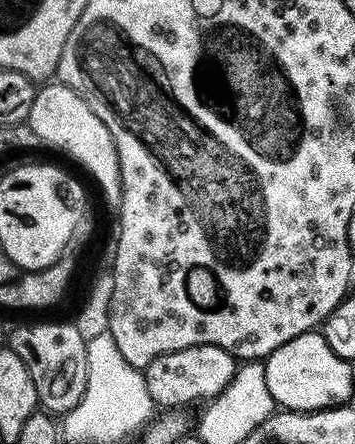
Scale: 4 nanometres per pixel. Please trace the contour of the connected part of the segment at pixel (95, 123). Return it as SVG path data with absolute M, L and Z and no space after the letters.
M61 83L43 84L38 89L36 99L32 99L28 124L32 127L32 131L36 131L43 146L51 145L52 148L67 153L72 160L79 161L98 180L98 185L108 200L114 203L121 202L122 179L118 172L116 143L108 127L104 127L104 123L96 119L96 111L92 111L88 103L84 103L79 93Z

